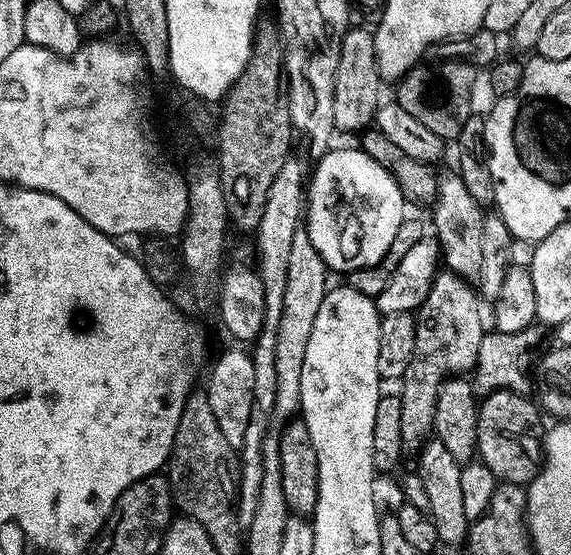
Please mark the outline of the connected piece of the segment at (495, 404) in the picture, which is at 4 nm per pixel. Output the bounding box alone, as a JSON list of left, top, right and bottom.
[477,390,544,485]

